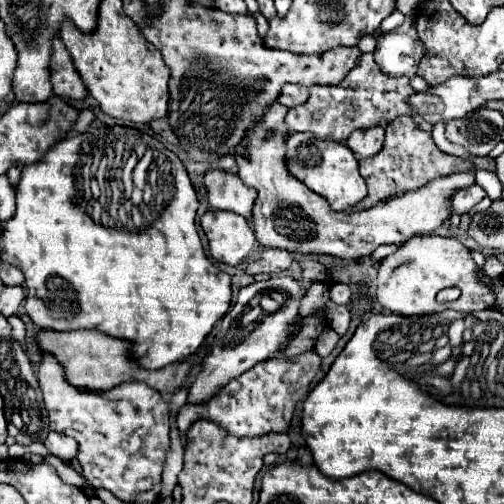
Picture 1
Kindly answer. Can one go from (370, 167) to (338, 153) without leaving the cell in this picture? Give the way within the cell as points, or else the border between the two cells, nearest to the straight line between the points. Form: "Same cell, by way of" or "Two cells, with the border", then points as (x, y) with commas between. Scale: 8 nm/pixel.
Two cells, with the border (359, 161), (360, 173), (366, 182)

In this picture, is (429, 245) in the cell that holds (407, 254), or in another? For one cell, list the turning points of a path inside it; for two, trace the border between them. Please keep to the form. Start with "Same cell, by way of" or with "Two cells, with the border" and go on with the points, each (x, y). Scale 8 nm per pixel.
Same cell, by way of (418, 251)

